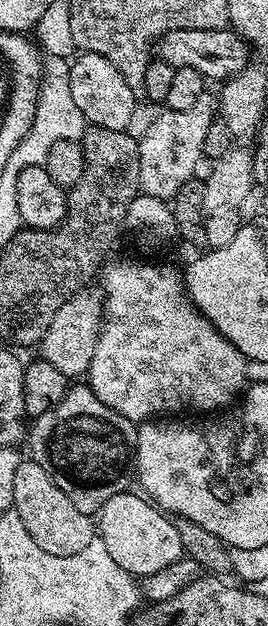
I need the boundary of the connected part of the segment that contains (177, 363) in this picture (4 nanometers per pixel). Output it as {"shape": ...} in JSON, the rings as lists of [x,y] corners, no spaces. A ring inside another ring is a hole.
{"shape":[[[116,260],[113,264],[108,262],[103,265],[102,279],[103,278],[102,295],[106,305],[106,319],[100,325],[100,341],[94,346],[94,358],[90,358],[90,366],[86,373],[86,383],[88,387],[94,390],[94,394],[98,394],[98,398],[102,398],[102,402],[106,402],[106,406],[110,406],[110,410],[122,414],[127,420],[143,422],[153,418],[163,417],[165,414],[212,412],[215,408],[224,407],[224,409],[227,409],[229,405],[241,395],[242,389],[246,384],[245,358],[238,349],[198,311],[196,305],[188,299],[188,294],[184,287],[184,277],[179,267],[176,269],[171,268],[168,264],[151,264],[148,260]]]}

